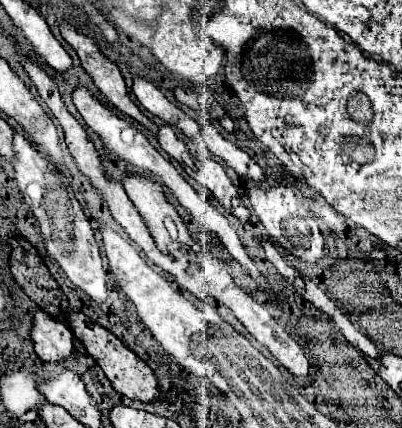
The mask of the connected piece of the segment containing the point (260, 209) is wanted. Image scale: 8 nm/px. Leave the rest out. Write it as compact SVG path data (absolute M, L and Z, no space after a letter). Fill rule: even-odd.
M252 186L252 188L248 188L248 196L250 196L252 210L260 218L260 222L266 228L272 242L276 242L286 254L290 254L302 262L318 264L322 260L324 238L320 234L320 228L318 228L316 220L312 218L312 214L306 208L302 208L302 204L296 200L296 196L290 188L284 188L284 186L276 186L276 188Z

